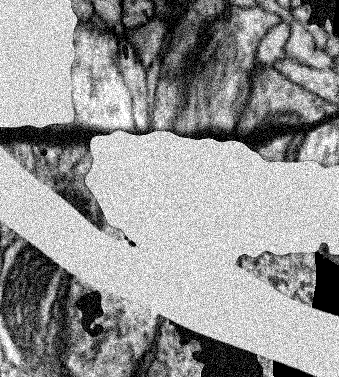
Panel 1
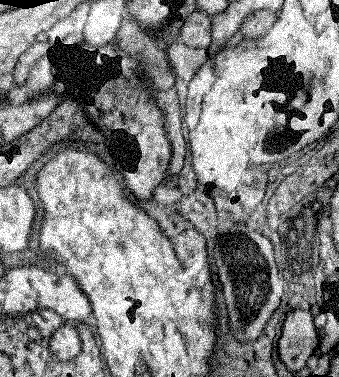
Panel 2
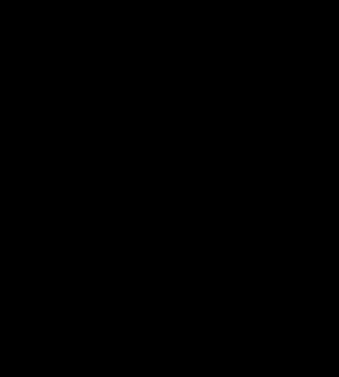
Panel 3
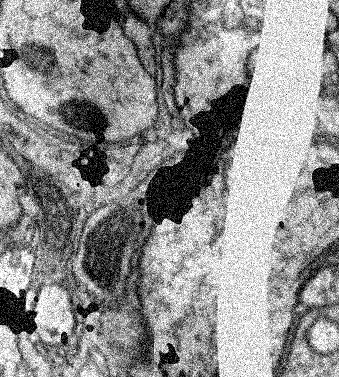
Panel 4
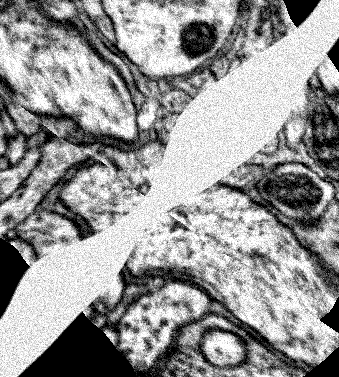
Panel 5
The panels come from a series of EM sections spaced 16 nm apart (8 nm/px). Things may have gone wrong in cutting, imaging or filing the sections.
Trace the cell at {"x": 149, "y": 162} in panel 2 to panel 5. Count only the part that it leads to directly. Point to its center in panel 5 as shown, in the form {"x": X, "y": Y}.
{"x": 31, "y": 55}

